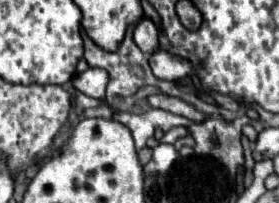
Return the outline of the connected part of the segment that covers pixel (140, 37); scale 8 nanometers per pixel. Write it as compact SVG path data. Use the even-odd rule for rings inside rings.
M143 18L143 22L139 22L139 24L135 26L133 40L135 40L135 44L137 44L147 56L151 56L153 52L159 50L159 30L157 30L157 26L155 26L149 18Z

